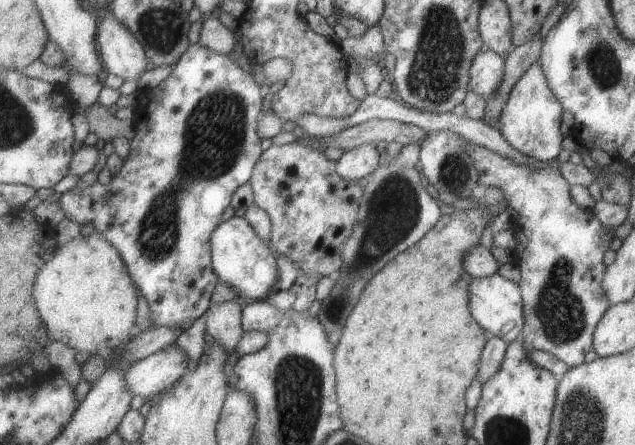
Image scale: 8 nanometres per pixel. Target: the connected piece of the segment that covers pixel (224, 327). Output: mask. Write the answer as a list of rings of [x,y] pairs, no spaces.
[[[235,301],[214,304],[206,313],[209,333],[226,347],[228,354],[238,352],[238,346],[247,332],[242,328],[244,307]]]

